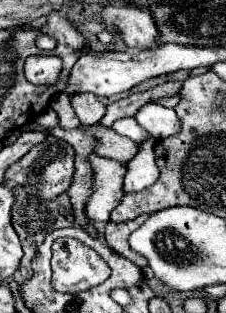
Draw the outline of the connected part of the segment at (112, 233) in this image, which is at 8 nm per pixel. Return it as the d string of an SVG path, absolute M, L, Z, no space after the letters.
M142 214L136 217L134 221L120 223L120 225L118 225L118 223L106 223L106 231L104 231L106 243L108 243L116 253L120 253L120 255L126 257L128 261L132 261L132 263L140 267L140 269L148 267L148 261L143 256L138 255L136 251L130 249L128 237L130 237L130 233L132 233L134 229L138 229L148 217L148 214Z

